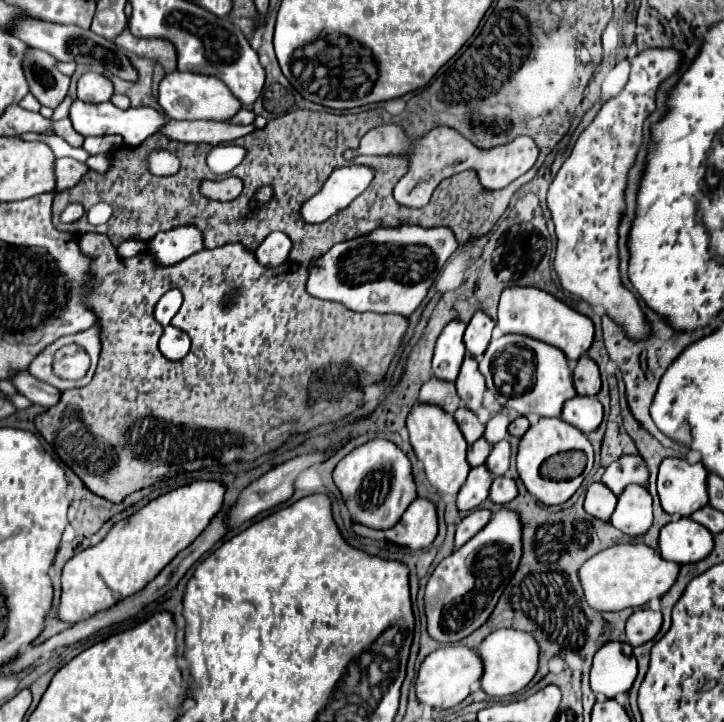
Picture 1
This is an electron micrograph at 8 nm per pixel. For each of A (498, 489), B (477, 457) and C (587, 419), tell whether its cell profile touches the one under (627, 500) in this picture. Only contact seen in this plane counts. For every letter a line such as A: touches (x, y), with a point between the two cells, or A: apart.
A: apart
B: apart
C: apart

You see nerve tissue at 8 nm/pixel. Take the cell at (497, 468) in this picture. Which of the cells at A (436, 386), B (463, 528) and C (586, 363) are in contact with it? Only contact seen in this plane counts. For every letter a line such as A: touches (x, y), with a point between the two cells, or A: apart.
A: apart
B: apart
C: apart

